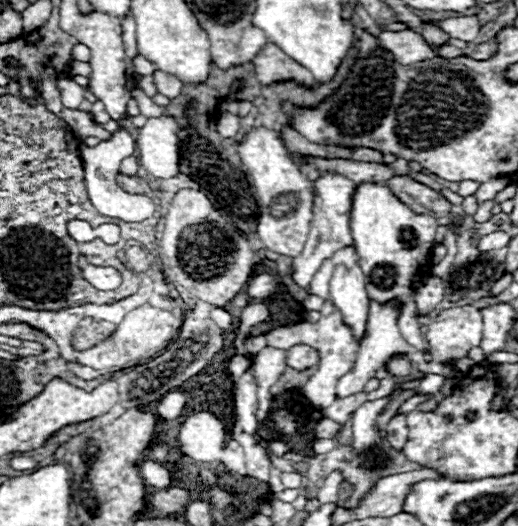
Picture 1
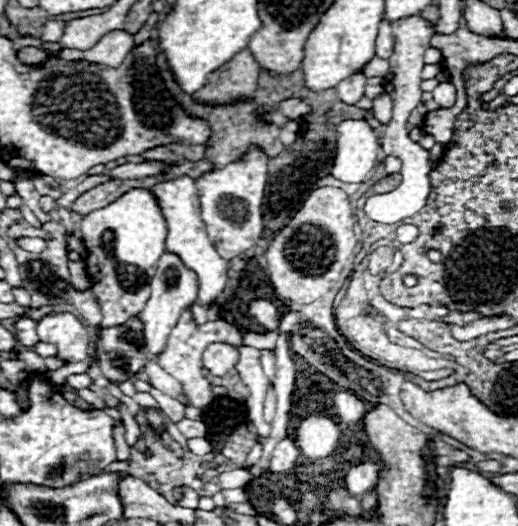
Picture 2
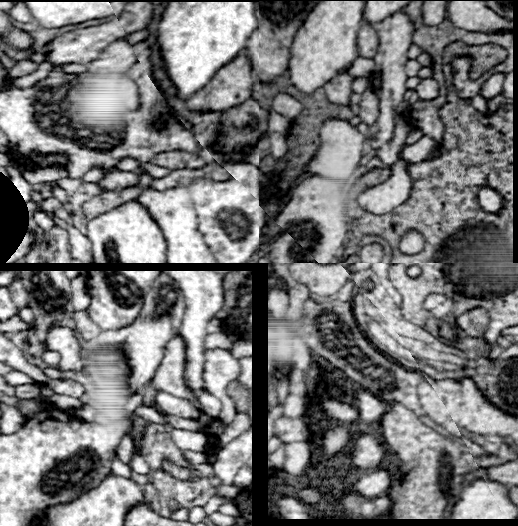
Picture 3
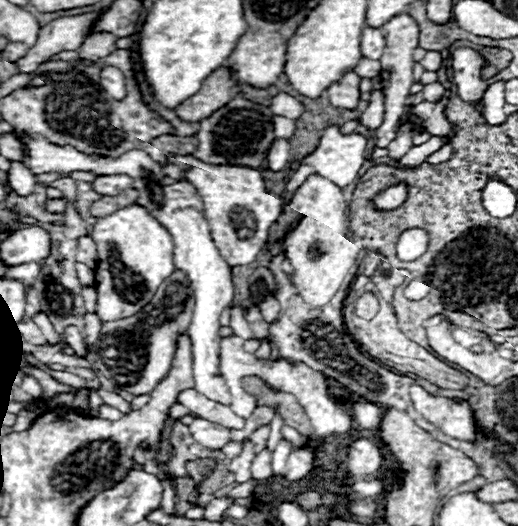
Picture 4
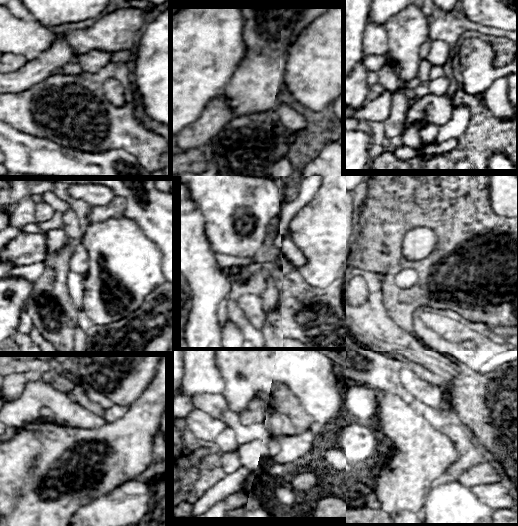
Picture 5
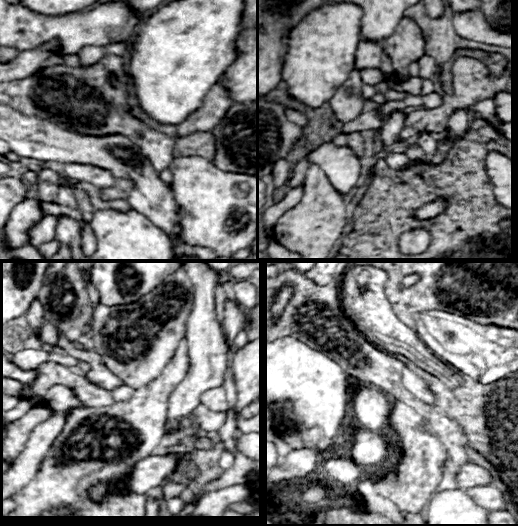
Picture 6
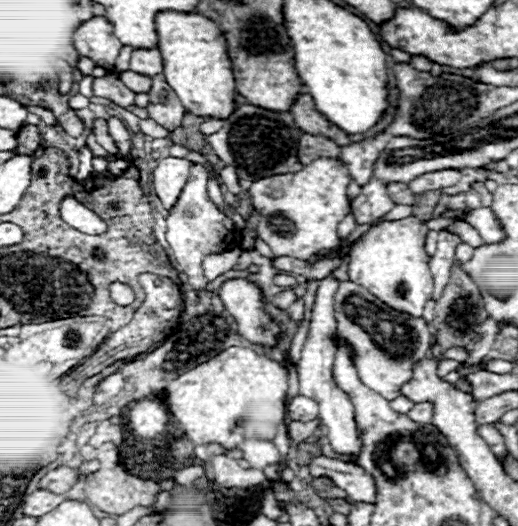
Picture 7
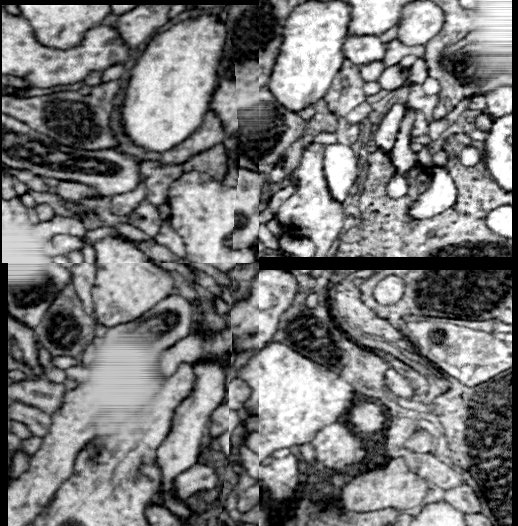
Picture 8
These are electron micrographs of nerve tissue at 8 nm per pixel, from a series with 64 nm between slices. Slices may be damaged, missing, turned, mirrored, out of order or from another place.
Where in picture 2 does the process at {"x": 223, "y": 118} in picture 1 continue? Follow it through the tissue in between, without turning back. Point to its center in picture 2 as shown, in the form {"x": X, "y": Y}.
{"x": 289, "y": 134}

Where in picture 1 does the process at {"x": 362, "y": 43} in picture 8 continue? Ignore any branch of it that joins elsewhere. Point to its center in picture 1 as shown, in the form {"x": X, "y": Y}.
{"x": 128, "y": 28}

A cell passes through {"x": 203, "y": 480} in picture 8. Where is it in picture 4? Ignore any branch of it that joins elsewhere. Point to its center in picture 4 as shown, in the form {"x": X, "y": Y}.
{"x": 118, "y": 508}

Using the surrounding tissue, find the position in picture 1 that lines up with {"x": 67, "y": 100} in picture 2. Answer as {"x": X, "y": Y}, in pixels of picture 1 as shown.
{"x": 450, "y": 100}

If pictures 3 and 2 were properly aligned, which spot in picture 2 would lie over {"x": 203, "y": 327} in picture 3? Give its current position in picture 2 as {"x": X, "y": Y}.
{"x": 206, "y": 314}

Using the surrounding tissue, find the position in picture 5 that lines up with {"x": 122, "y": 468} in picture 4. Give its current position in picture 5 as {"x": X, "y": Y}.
{"x": 104, "y": 475}

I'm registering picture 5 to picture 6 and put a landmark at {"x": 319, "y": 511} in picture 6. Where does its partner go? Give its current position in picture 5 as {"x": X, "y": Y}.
{"x": 311, "y": 499}

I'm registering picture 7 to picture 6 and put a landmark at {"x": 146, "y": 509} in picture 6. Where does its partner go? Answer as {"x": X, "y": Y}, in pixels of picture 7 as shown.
{"x": 367, "y": 522}

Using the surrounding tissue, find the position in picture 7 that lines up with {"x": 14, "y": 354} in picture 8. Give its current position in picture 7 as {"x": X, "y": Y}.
{"x": 510, "y": 345}

